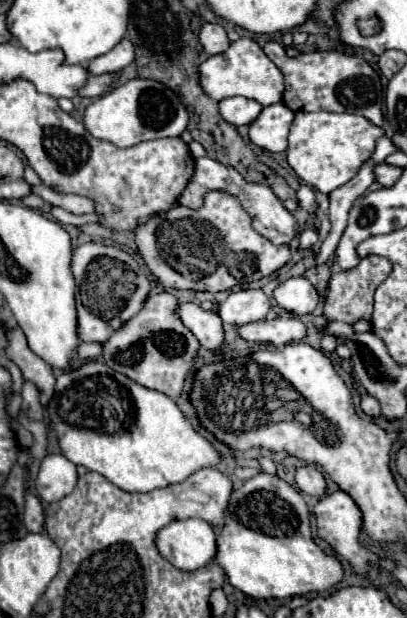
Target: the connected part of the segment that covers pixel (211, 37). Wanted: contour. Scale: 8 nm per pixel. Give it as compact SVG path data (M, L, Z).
M205 23L201 27L199 41L201 41L207 55L219 55L229 47L229 39L227 39L225 29L221 25L213 25L213 23Z

